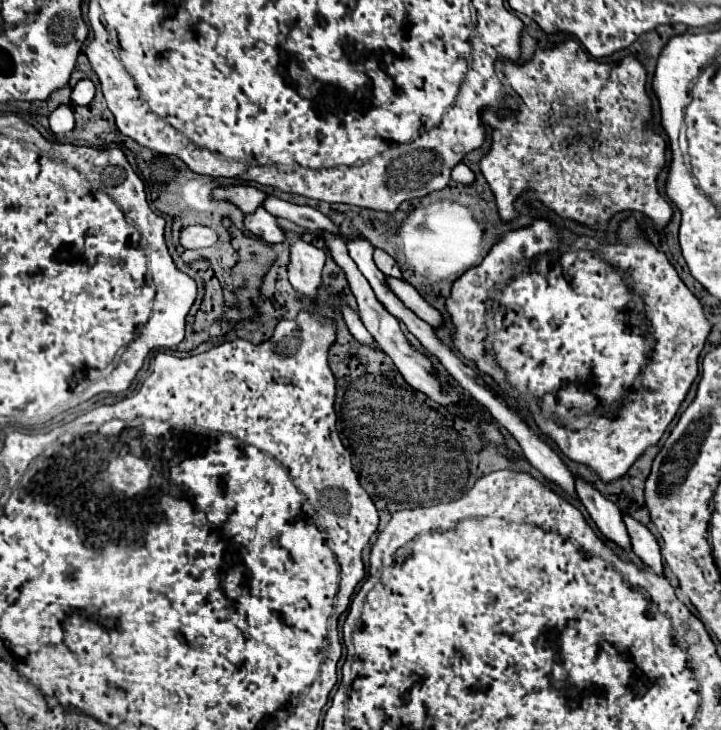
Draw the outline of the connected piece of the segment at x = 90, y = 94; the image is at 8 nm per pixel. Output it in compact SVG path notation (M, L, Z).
M90 78L80 80L80 82L72 88L72 100L74 100L76 104L86 106L86 104L92 102L92 98L94 98L94 84L92 84Z

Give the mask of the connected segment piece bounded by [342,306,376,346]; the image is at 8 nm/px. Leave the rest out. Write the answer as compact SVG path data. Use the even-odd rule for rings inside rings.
M346 306L342 312L344 312L344 320L346 320L346 326L350 328L352 336L354 336L358 342L364 342L364 344L372 344L372 346L376 346L376 342L372 340L370 332L364 328L360 316L358 316L350 306Z

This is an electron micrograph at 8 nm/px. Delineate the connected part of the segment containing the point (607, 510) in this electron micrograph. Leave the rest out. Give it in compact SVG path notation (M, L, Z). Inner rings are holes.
M574 476L576 480L576 496L582 502L582 506L588 510L590 518L596 522L598 530L614 540L622 550L630 550L628 532L624 528L624 522L620 518L620 510L614 502L606 500L592 484L584 482L580 476Z

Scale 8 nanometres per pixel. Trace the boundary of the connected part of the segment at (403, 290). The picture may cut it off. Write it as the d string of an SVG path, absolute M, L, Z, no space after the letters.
M388 278L388 286L390 286L390 290L392 290L418 318L422 318L424 322L428 322L432 328L442 328L442 326L444 326L442 314L440 314L436 308L432 308L432 306L416 292L414 286L410 286L410 284L404 282L404 280L396 280L396 278Z

